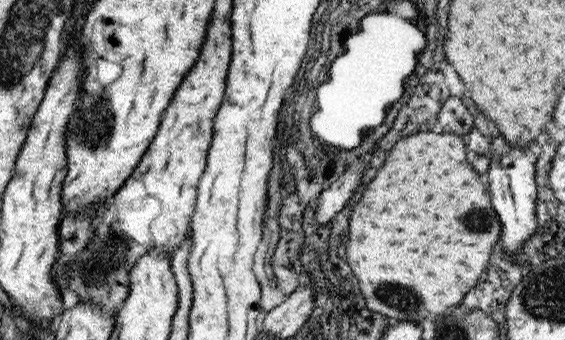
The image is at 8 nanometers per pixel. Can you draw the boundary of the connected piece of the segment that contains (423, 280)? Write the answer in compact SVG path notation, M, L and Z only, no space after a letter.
M424 132L424 134L414 134L410 138L402 138L392 152L386 158L386 164L378 170L376 178L366 186L358 206L352 210L350 216L350 240L348 240L348 250L346 250L346 262L350 264L354 276L360 282L360 290L366 298L366 306L374 312L380 312L384 316L390 318L398 318L398 320L408 320L408 322L422 322L424 318L436 318L446 314L448 308L456 308L456 304L460 304L462 300L462 292L466 294L468 290L472 290L478 282L478 278L484 274L490 254L492 254L492 246L496 244L498 236L500 236L500 220L498 215L492 208L492 196L490 192L482 186L480 182L480 174L472 168L472 164L466 158L466 146L464 140L456 134L434 134L434 132Z

